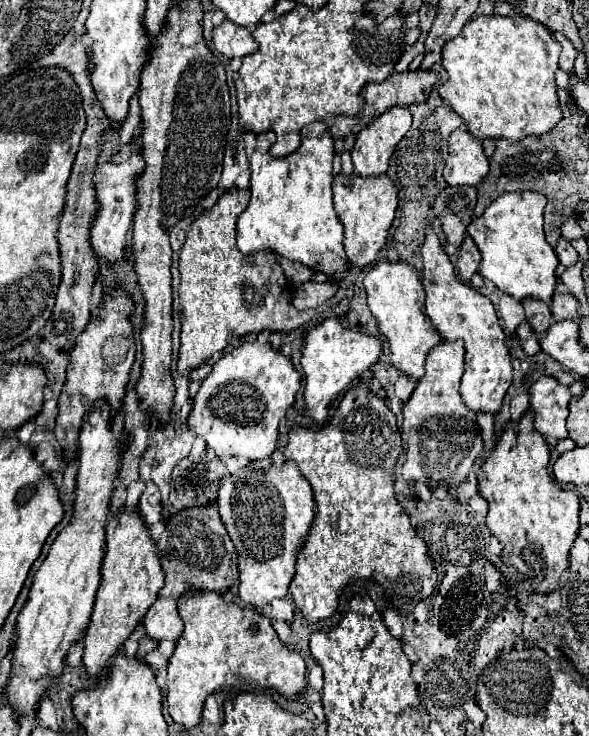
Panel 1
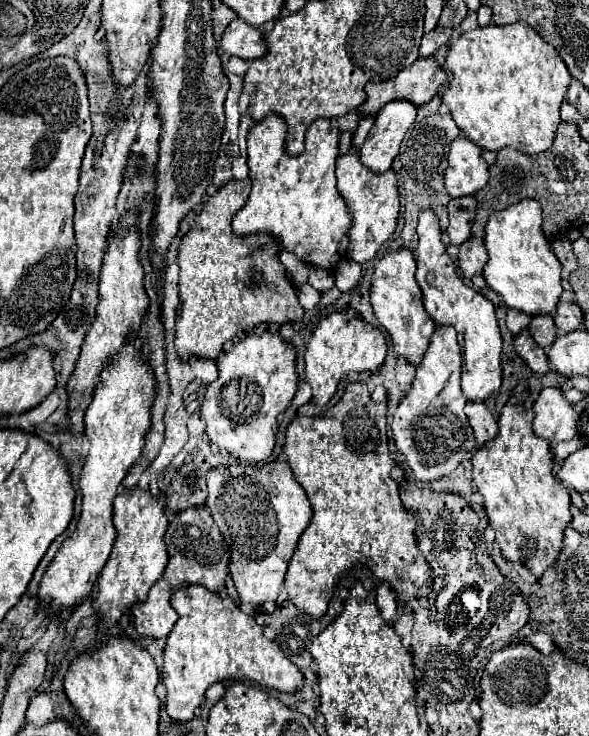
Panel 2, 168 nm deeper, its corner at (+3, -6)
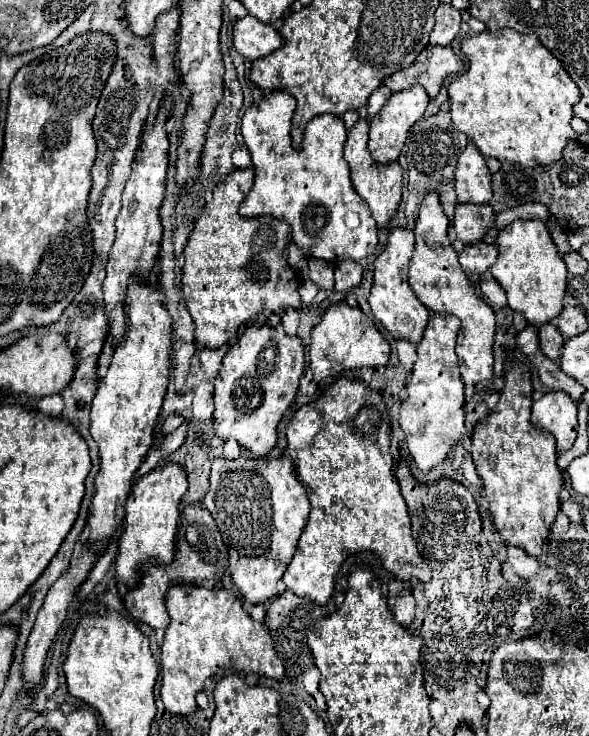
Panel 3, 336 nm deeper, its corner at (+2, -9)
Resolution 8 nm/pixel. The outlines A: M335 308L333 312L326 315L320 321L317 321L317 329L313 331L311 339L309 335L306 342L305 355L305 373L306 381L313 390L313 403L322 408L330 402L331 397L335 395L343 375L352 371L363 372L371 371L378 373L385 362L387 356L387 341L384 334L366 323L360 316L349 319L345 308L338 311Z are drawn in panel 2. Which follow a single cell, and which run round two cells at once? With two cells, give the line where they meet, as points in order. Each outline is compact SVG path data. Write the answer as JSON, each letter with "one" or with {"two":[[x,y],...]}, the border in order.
{"A":"one"}

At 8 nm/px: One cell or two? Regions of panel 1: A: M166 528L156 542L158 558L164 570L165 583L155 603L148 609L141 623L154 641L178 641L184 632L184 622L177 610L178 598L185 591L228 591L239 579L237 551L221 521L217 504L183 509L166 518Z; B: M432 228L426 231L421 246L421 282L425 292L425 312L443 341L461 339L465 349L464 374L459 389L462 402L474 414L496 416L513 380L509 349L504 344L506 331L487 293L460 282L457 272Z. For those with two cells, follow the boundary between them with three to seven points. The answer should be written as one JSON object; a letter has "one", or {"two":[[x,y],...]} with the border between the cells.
{"A":"one","B":"one"}

